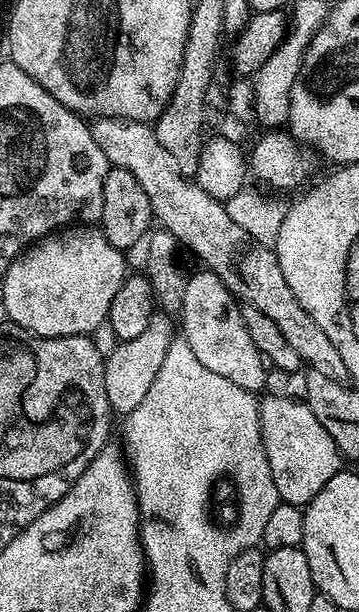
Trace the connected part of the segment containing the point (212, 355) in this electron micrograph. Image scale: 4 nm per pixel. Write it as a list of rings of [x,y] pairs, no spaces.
[[[205,269],[191,274],[184,285],[184,303],[180,314],[180,335],[188,341],[192,353],[196,353],[196,361],[212,369],[219,377],[228,377],[232,385],[240,385],[240,389],[248,389],[258,393],[265,388],[267,364],[261,353],[252,345],[252,337],[248,337],[248,329],[241,318],[222,319],[222,303],[231,302],[230,290],[216,277],[216,273]]]

